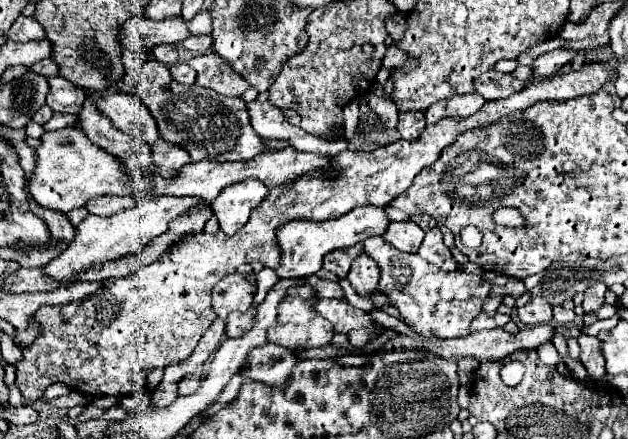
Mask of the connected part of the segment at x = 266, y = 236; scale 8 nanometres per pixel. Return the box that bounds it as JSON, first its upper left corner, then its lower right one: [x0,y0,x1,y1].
[16,63,612,401]

